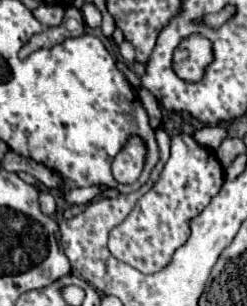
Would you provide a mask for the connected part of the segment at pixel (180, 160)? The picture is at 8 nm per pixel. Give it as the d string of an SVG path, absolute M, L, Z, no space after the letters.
M189 134L171 138L171 158L167 160L163 174L159 176L155 186L135 204L125 222L111 230L111 254L145 274L153 274L167 266L173 250L187 242L191 218L201 214L209 200L219 192L221 180L223 168L209 148L199 146Z

